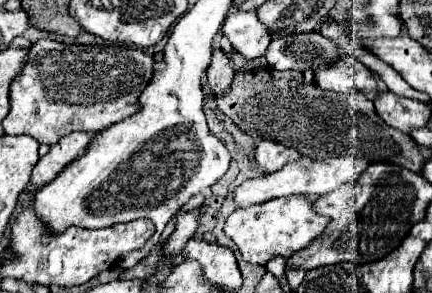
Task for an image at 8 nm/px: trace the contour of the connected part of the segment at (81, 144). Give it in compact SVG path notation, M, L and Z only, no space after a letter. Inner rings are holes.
M73 132L61 138L61 142L53 144L51 150L43 158L39 158L37 166L33 168L33 174L29 180L29 192L35 194L43 186L47 186L53 178L57 178L57 174L61 174L61 168L65 168L67 164L75 162L81 154L85 154L85 150L89 148L95 136L97 132L89 132L89 134Z

